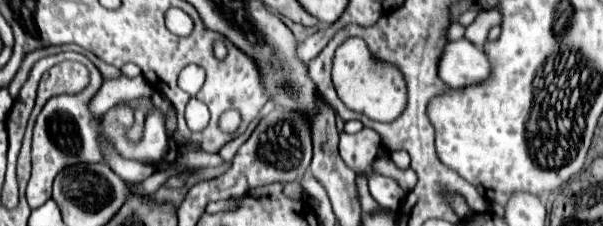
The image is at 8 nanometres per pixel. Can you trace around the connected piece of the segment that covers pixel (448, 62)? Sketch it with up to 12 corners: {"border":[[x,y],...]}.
{"border":[[467,39],[449,41],[439,77],[453,89],[487,79],[489,61]]}

